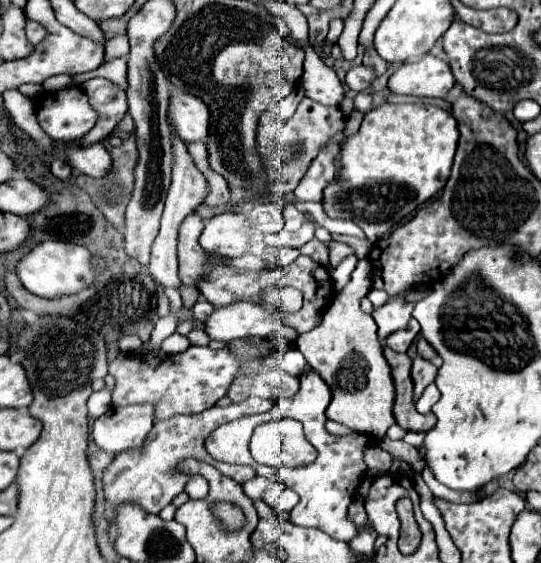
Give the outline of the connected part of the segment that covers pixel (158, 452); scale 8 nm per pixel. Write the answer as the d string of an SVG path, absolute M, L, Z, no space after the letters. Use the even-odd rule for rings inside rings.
M250 396L248 400L240 402L240 404L230 404L226 408L220 406L212 406L200 414L190 414L190 416L172 416L168 420L160 420L154 422L148 438L144 440L142 448L134 448L134 450L126 450L122 454L116 454L112 464L108 466L108 470L104 472L104 492L106 492L106 500L110 504L108 508L108 516L114 516L114 510L118 504L134 500L136 504L140 504L146 512L158 514L164 506L168 506L174 496L178 496L184 491L186 482L190 476L176 472L176 466L186 460L186 458L196 458L200 462L208 462L214 468L218 468L224 476L236 480L238 484L244 484L248 480L252 480L256 476L256 472L250 466L232 466L232 464L224 464L214 460L205 449L204 443L206 436L210 432L214 432L218 426L238 420L242 416L250 416L250 414L260 414L266 412L274 406L274 400L264 400L264 398L256 398Z

